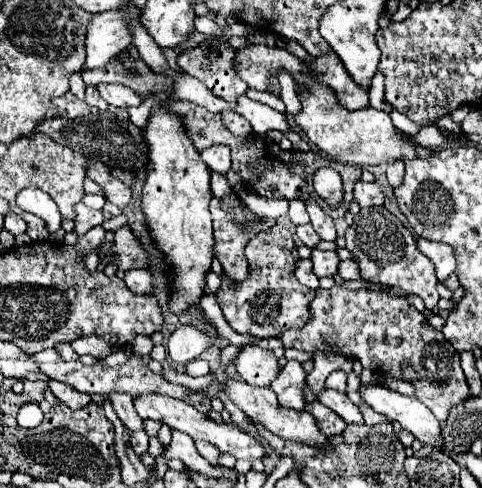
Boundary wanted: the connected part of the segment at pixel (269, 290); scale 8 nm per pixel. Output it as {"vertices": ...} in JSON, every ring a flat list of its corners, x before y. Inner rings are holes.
{"vertices":[[276,224,250,238,246,244,246,258,250,262,248,280,240,282,238,290,232,290,228,286,232,280,224,276,222,290,216,294,226,322,238,334,248,334,254,338,278,338,284,334,284,330,300,328,310,320,312,298,306,298,308,288,294,278,296,256,298,252,294,236,282,224]]}

